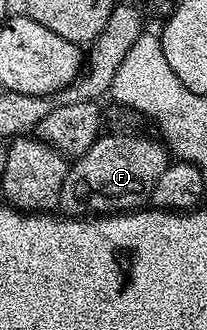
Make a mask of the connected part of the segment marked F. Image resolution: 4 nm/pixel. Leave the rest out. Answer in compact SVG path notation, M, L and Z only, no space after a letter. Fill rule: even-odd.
M100 135L80 159L68 166L59 198L62 214L67 217L113 215L138 211L150 204L153 185L157 185L157 177L165 173L169 162L166 146L155 139L147 135Z

